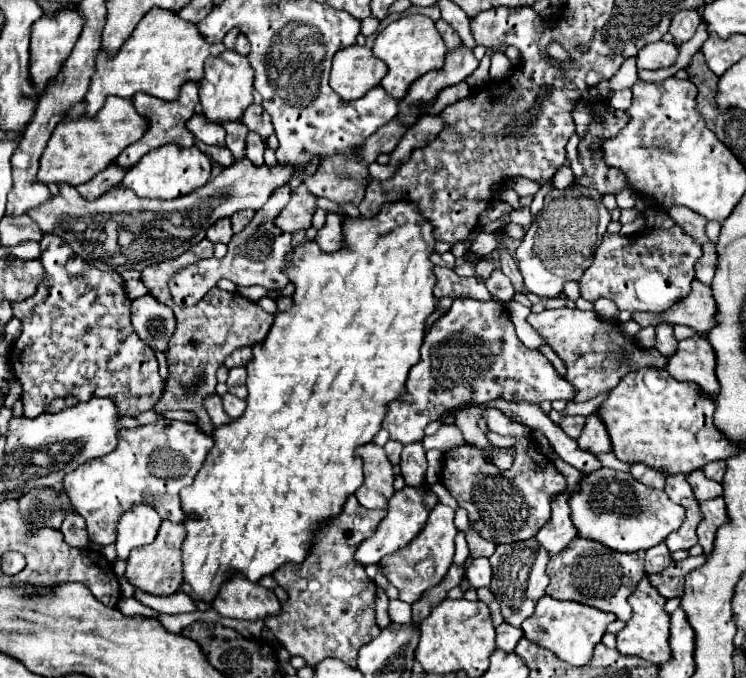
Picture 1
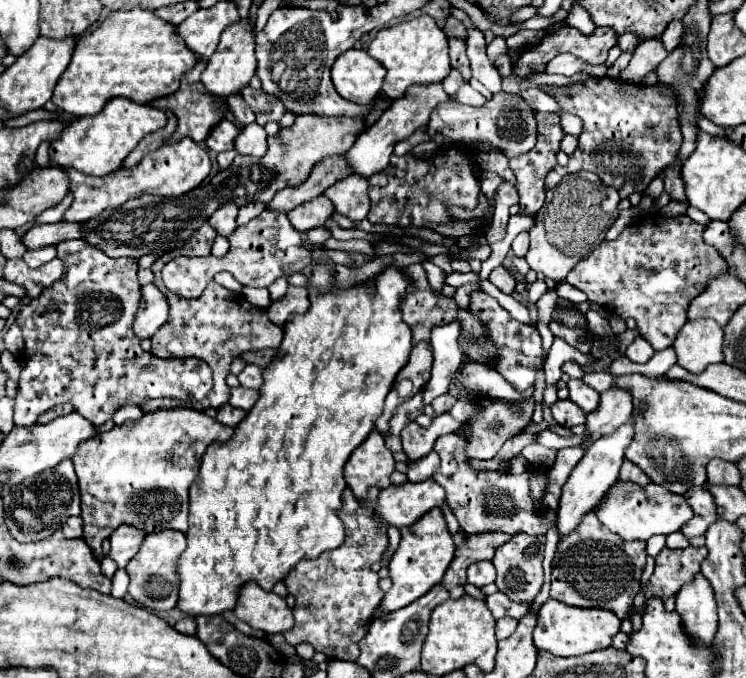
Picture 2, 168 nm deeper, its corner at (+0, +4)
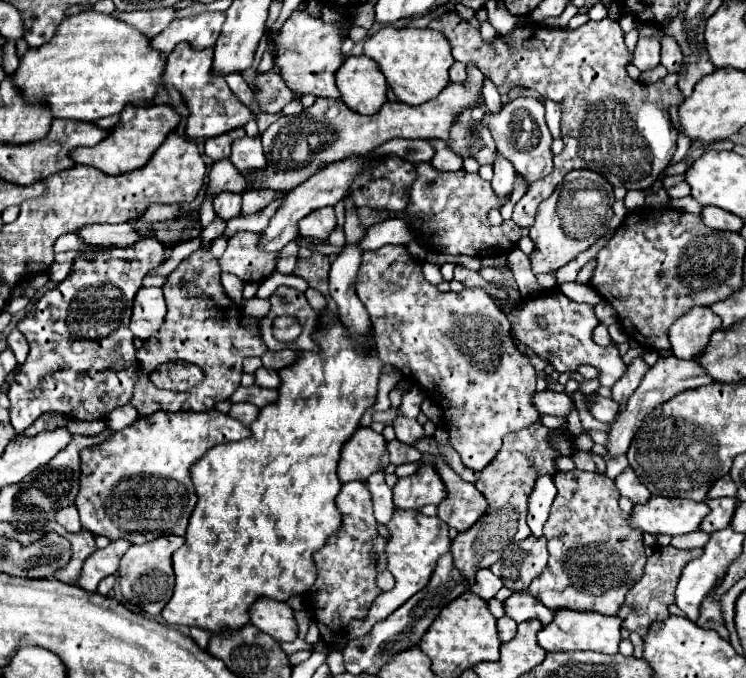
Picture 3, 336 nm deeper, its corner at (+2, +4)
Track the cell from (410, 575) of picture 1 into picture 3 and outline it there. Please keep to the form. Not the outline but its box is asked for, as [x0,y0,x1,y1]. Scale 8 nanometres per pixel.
[346,510,450,638]

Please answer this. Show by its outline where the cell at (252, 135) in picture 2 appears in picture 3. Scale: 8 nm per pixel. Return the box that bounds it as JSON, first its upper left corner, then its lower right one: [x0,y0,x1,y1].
[230,136,266,172]

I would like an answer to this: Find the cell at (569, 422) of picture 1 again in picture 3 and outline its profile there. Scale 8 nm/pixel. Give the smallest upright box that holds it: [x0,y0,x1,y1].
[532,392,572,416]

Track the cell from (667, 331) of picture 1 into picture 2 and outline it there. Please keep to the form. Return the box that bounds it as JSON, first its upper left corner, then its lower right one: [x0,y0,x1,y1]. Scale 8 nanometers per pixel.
[566,216,726,350]

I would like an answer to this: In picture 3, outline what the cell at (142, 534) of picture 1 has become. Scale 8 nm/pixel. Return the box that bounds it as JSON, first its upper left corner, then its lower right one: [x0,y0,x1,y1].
[76,540,130,592]

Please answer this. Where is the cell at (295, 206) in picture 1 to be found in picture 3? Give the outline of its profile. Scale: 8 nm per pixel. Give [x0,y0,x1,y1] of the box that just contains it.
[300,208,336,242]

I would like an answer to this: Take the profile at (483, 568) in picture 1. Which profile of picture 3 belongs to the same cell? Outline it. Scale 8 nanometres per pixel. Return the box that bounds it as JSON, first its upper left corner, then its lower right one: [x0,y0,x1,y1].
[470,568,502,600]

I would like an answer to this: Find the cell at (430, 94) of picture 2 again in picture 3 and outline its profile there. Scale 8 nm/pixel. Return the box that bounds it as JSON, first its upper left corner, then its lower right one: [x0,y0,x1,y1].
[260,156,364,252]

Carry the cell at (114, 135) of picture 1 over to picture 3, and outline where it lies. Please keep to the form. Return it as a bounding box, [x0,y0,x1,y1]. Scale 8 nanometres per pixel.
[72,104,182,174]

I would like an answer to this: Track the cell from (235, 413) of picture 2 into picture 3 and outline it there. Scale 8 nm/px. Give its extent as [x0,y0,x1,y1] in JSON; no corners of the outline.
[230,402,260,426]

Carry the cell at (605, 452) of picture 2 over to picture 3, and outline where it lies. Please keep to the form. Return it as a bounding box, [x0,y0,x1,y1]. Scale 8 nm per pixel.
[606,356,710,456]

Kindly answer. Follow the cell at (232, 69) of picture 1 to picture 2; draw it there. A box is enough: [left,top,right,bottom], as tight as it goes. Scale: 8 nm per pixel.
[202,20,256,100]

